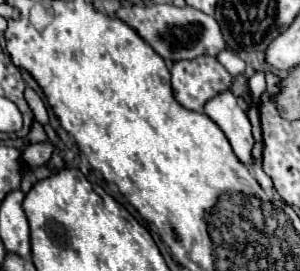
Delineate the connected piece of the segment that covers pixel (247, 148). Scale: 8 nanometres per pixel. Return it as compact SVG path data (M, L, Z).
M232 91L220 93L218 97L210 99L204 105L204 113L224 131L228 137L234 155L248 167L252 169L254 165L254 139L252 139L252 127L246 117L246 113L238 107L236 97Z

